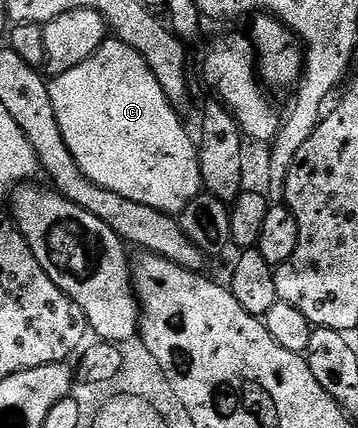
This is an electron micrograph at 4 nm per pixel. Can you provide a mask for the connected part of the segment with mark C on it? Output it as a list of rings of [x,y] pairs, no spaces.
[[[108,39],[98,48],[96,55],[92,55],[92,59],[84,59],[84,63],[80,63],[80,67],[72,67],[72,71],[64,71],[64,75],[53,78],[49,82],[49,86],[52,107],[56,107],[56,119],[60,123],[64,143],[68,147],[68,151],[72,151],[72,159],[76,159],[80,171],[84,171],[84,175],[88,175],[88,179],[92,179],[92,183],[96,183],[108,191],[116,191],[116,195],[124,195],[124,199],[132,199],[132,203],[144,203],[144,207],[156,207],[156,211],[171,215],[181,214],[189,201],[203,192],[202,172],[198,162],[199,146],[196,144],[195,138],[193,141],[189,131],[182,126],[182,121],[178,118],[179,110],[170,102],[168,95],[164,95],[164,87],[160,87],[156,75],[152,75],[152,67],[148,67],[146,60],[135,49],[128,47],[120,40]]]

